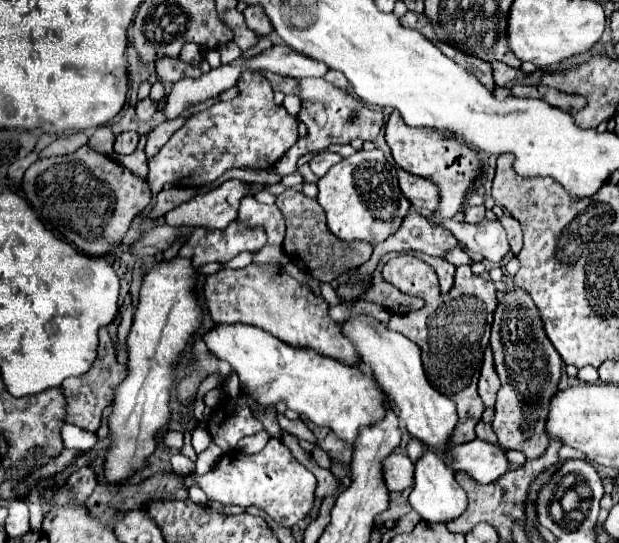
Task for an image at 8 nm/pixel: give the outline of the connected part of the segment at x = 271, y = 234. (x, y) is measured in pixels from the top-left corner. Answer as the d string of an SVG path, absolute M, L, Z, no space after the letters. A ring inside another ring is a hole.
M246 196L240 203L238 220L254 226L264 226L270 246L282 246L284 240L284 216L276 204L258 202L254 196Z

